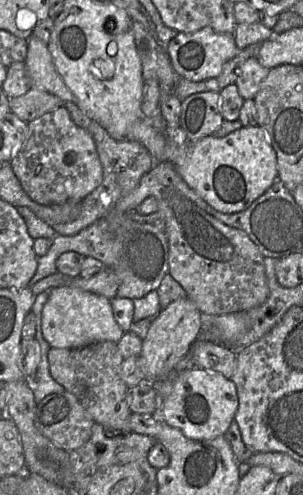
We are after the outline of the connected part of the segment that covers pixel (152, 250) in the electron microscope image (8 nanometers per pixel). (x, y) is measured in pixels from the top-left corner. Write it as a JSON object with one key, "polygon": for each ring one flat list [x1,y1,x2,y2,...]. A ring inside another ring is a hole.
{"polygon":[[164,209,150,215,143,215,137,210,128,210,123,214,121,234,113,234,106,218,101,218,89,227,72,236,57,234,52,239,48,252,38,257,36,272,29,281,32,287,38,281,57,272,56,260,64,252,74,251,85,257,100,260,111,269,120,280,116,297,137,299,153,290,157,290,164,276,169,273,169,242,166,231]]}

